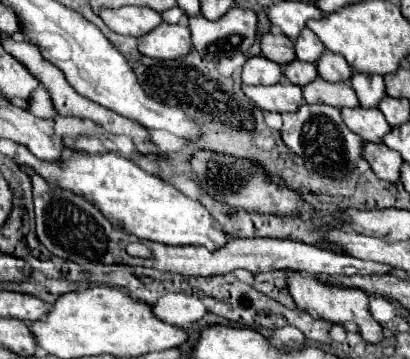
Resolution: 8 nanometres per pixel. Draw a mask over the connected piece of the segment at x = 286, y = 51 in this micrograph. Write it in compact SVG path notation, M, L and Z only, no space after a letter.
M266 32L260 38L260 48L262 48L262 56L284 66L288 64L288 60L294 60L296 54L292 52L292 40L286 38L284 34L274 34L274 32Z

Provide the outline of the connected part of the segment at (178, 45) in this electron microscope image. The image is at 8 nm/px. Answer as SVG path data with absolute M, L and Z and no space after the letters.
M158 24L154 30L138 38L138 50L156 60L172 60L192 50L188 28L184 24Z

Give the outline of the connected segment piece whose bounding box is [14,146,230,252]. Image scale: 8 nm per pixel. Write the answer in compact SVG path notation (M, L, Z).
M18 146L14 162L18 166L28 164L50 184L60 184L62 188L84 196L88 202L96 204L96 208L100 208L100 212L104 212L104 216L108 216L112 224L122 224L130 234L138 236L140 240L160 242L168 246L206 246L210 252L222 248L230 240L228 234L214 224L210 212L200 202L186 198L168 182L144 172L134 162L120 158L112 152L86 154L72 150L72 158L50 164L36 160L36 156L28 152L28 148Z

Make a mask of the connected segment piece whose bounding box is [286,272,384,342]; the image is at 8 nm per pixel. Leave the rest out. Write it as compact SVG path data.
M300 272L288 274L286 282L288 282L288 290L290 290L290 294L292 294L292 298L294 298L294 302L300 310L314 310L320 318L330 320L332 324L356 322L362 338L368 340L368 342L380 342L384 338L382 326L368 312L368 294L366 292L362 292L358 288L334 286L334 284L328 284L328 282L320 280L318 276L304 276Z

